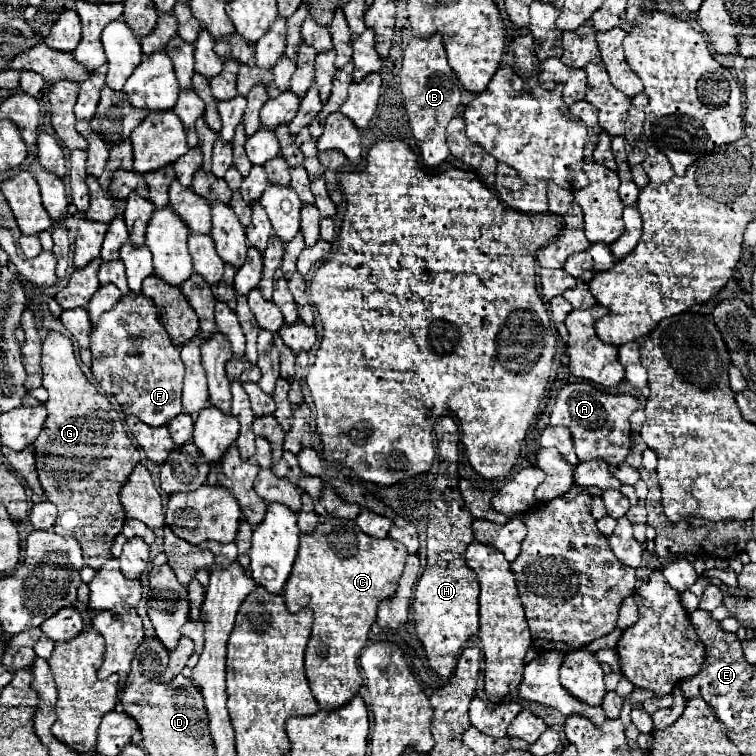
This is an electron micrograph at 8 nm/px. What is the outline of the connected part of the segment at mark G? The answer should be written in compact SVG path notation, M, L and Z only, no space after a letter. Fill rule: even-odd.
M49 330L43 340L41 354L43 368L43 388L49 392L49 400L45 402L47 420L45 426L35 440L35 460L39 482L47 494L47 498L59 508L59 522L55 522L53 532L61 536L73 536L79 540L83 548L85 564L93 570L99 570L111 558L111 542L121 532L125 522L125 512L119 502L119 490L127 482L127 476L141 462L141 452L133 444L131 436L125 432L123 420L115 404L109 402L89 380L83 376L83 370L75 358L73 342L55 330Z

